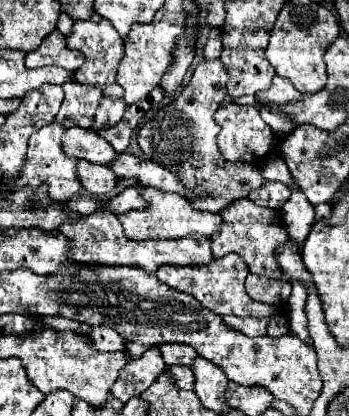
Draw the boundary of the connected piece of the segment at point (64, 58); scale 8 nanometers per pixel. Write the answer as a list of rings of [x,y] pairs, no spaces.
[[[53,29],[53,33],[49,33],[49,37],[45,37],[45,41],[41,43],[41,49],[37,49],[25,57],[25,65],[29,65],[29,69],[55,65],[55,67],[63,67],[67,71],[75,71],[83,63],[85,63],[85,57],[77,51],[71,51],[65,45],[65,35],[59,29]]]

